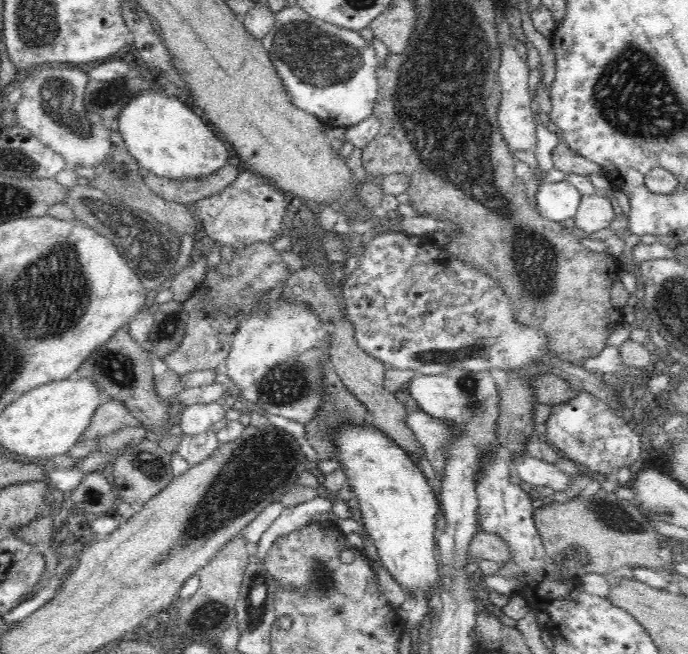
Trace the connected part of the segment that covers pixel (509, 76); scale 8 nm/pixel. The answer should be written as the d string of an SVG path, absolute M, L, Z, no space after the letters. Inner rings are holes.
M512 45L502 46L502 55L500 56L500 68L498 79L501 84L501 101L498 108L498 124L504 137L504 141L508 143L510 151L515 156L516 150L534 150L537 145L536 123L533 121L532 99L528 91L528 76L530 70L528 64L524 61L520 54Z

